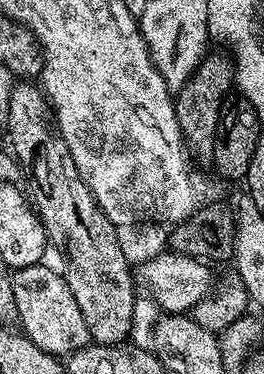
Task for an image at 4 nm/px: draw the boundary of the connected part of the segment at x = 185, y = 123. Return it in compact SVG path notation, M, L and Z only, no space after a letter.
M208 52L196 67L193 76L174 94L175 114L177 115L177 123L181 127L183 142L192 162L199 167L210 166L215 160L215 140L219 130L219 114L224 101L232 92L235 80L234 60L226 52L223 53Z

